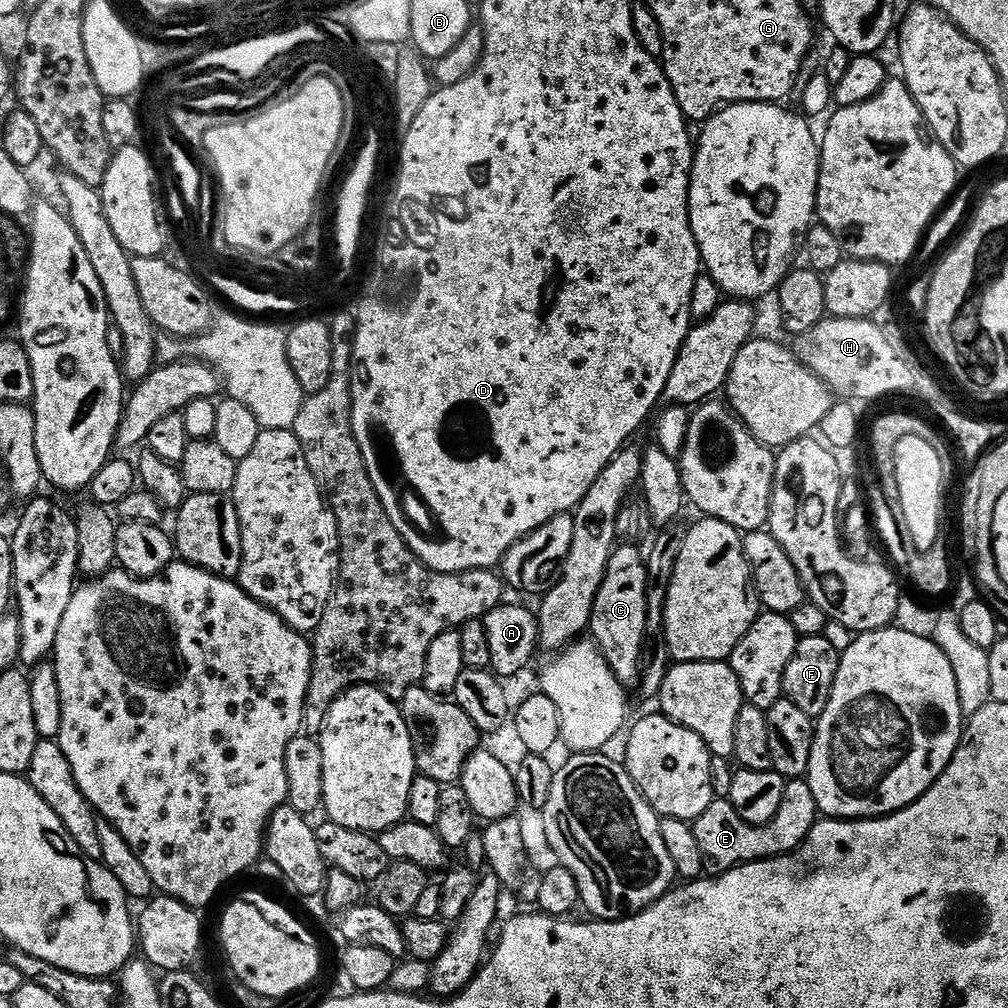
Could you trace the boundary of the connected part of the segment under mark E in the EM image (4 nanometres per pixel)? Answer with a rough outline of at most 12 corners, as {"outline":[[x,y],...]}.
{"outline":[[804,778],[748,824],[727,799],[694,821],[703,871],[786,856],[817,819]]}

